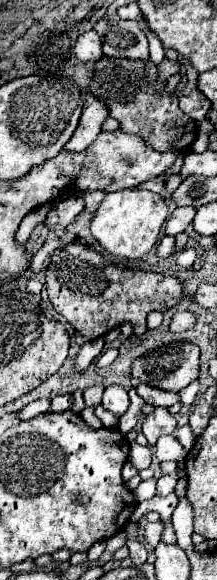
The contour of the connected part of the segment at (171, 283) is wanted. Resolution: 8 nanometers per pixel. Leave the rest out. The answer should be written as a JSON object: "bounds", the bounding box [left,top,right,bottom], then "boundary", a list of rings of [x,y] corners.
{"bounds":[46,242,186,340],"boundary":[[[80,242],[68,244],[64,250],[58,250],[50,258],[46,290],[56,312],[60,312],[86,340],[104,336],[110,328],[122,322],[130,322],[134,326],[134,334],[140,336],[146,332],[148,312],[166,312],[186,296],[178,278],[114,266]]]}

